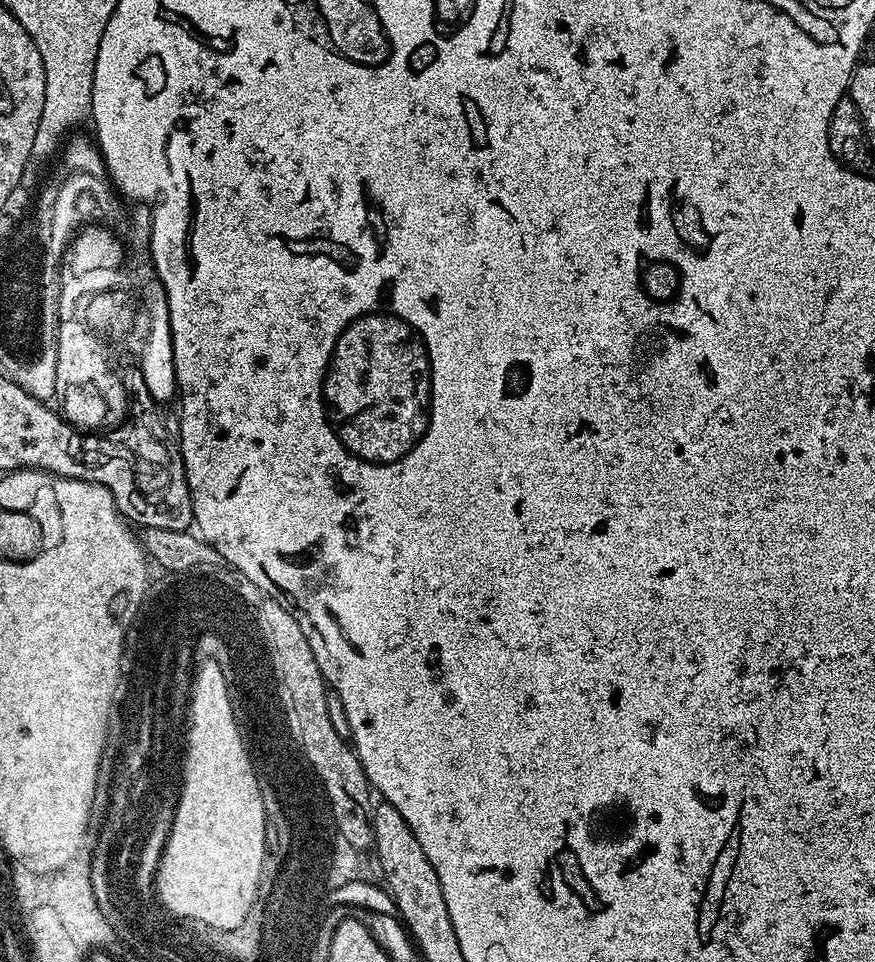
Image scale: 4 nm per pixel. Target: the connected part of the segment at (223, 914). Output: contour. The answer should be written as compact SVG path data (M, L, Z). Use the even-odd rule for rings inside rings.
M207 664L204 672L199 672L196 684L196 708L192 708L192 745L183 752L182 783L179 785L179 800L176 804L176 817L172 820L172 831L168 833L168 840L164 844L164 853L160 856L160 865L156 867L154 877L154 892L158 897L165 913L178 917L187 922L197 920L206 926L218 930L234 930L242 926L242 920L249 913L251 904L255 900L258 890L259 875L262 874L264 856L264 808L257 793L256 772L248 760L244 760L244 752L240 752L240 740L236 740L237 724L235 713L228 712L228 696L224 688L224 680L220 680L220 672L216 672L216 664Z

